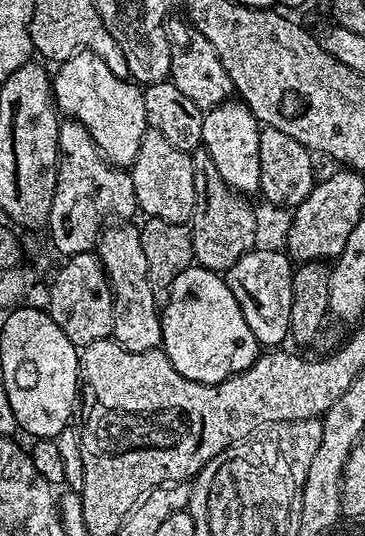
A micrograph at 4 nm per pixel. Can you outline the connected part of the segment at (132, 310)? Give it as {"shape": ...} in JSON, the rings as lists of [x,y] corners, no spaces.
{"shape":[[[112,223],[101,232],[98,238],[98,256],[108,275],[108,285],[112,288],[112,336],[126,351],[141,353],[159,349],[162,345],[161,310],[154,303],[154,291],[150,291],[150,275],[146,275],[146,254],[142,252],[140,230],[132,223]]]}

